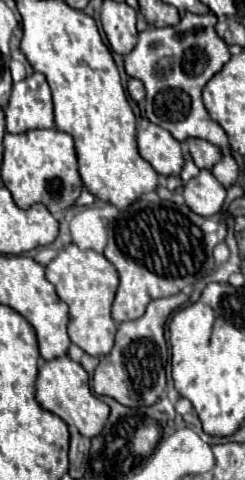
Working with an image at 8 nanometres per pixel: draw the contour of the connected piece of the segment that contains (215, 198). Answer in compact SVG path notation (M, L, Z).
M202 169L194 179L184 183L184 201L186 205L204 217L216 215L222 209L226 189L224 185L212 175L212 171Z

